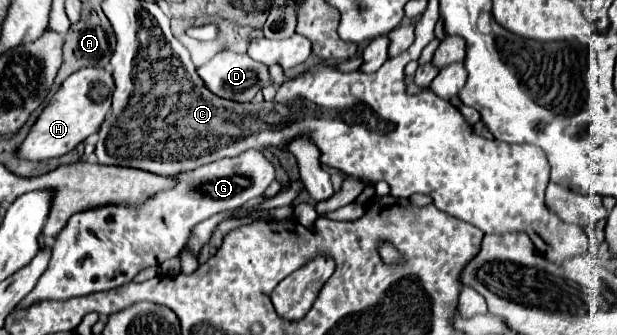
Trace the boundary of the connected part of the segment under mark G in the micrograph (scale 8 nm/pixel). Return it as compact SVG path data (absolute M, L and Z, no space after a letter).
M246 150L234 158L220 158L210 164L204 164L196 170L184 172L178 176L178 184L172 190L166 190L164 194L156 194L144 202L144 206L102 206L96 210L86 210L80 214L74 214L68 222L68 226L54 238L52 246L52 258L46 268L46 272L38 278L32 294L20 300L16 306L18 310L26 310L28 306L44 300L68 300L74 296L86 296L100 290L112 290L122 284L128 284L134 280L134 276L148 268L158 266L168 258L174 258L186 244L190 230L210 218L216 212L234 210L242 206L246 200L264 194L264 190L270 186L270 182L276 178L274 164L262 154L262 150Z

